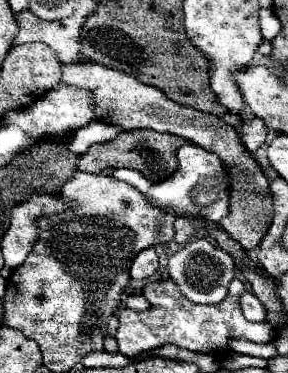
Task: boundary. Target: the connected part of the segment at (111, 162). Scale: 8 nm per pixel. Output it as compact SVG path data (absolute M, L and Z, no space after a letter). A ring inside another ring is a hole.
M151 129L123 131L107 143L91 145L83 155L79 155L77 169L85 171L85 173L99 173L101 169L107 169L107 167L115 167L115 169L117 167L129 167L129 169L141 171L153 183L159 183L165 177L169 177L169 173L173 173L177 169L177 159L175 157L177 157L177 149L183 143L189 143L189 141L183 139L183 137L171 135L171 133L157 133L157 131L151 131Z

